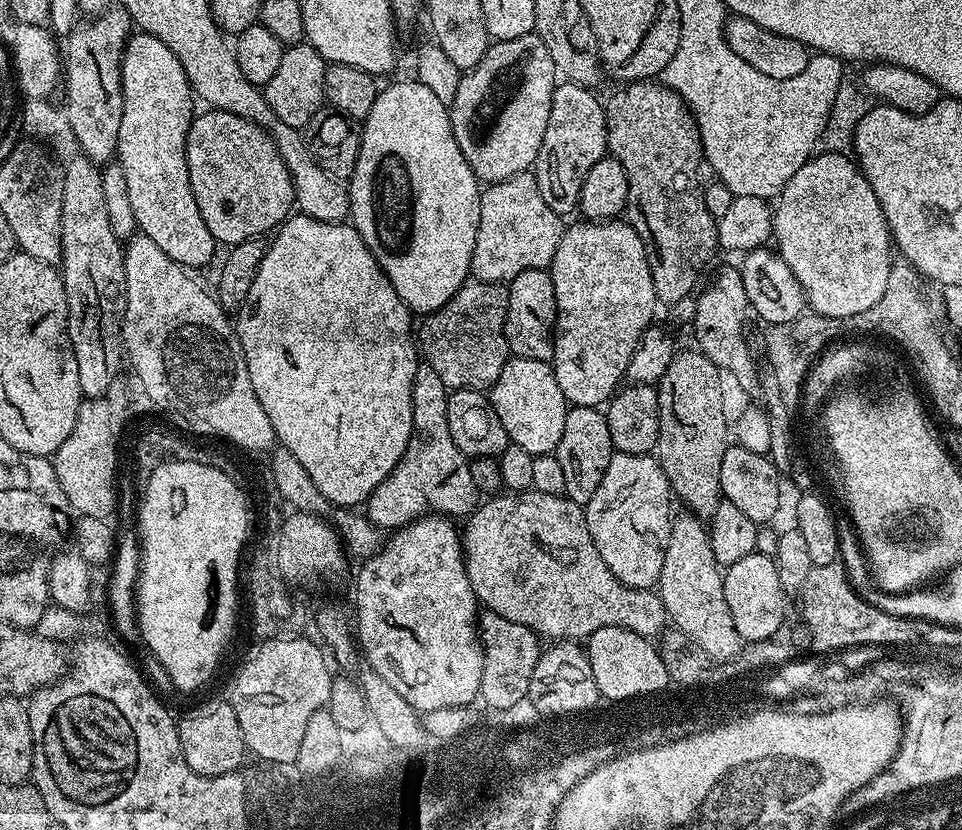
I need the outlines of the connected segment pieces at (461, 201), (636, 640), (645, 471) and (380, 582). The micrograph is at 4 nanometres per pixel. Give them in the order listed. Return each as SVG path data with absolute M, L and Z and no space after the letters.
M415 78L400 80L397 84L392 84L389 88L381 87L376 94L374 106L370 106L370 114L362 122L360 133L360 153L358 162L354 166L352 175L346 181L348 189L348 210L350 213L350 223L358 230L358 234L366 242L366 246L376 255L380 262L380 268L390 278L394 290L398 290L398 298L402 298L404 305L416 314L427 314L436 312L469 279L472 271L472 259L474 258L474 242L478 238L478 218L480 217L480 193L482 191L481 181L476 179L476 175L470 170L462 150L458 150L458 142L454 138L452 129L452 118L449 105L443 104L427 86L422 86Z
M602 626L586 638L586 651L590 670L594 670L594 682L601 697L609 701L611 696L632 696L634 690L661 688L664 685L666 666L660 657L659 647L649 637L634 634L622 626Z
M616 452L610 466L606 466L606 474L602 474L598 490L594 490L594 498L583 505L586 526L590 526L590 538L602 554L602 562L626 587L652 590L659 585L672 529L672 504L672 490L655 455Z
M425 514L419 520L413 520L412 523L397 528L391 533L392 536L383 541L382 547L375 556L369 556L359 565L360 573L358 574L358 596L354 607L354 632L358 637L359 651L364 651L367 667L372 668L378 674L382 674L382 678L386 678L386 682L390 682L390 686L394 686L394 690L398 690L398 694L402 694L402 698L406 698L406 702L410 702L412 708L416 708L421 713L430 710L442 710L443 708L463 708L471 705L480 694L480 683L482 682L482 662L484 661L484 649L480 647L480 634L478 631L478 601L474 590L470 586L470 578L464 569L464 549L462 547L462 536L455 528L453 521L447 516L439 514Z

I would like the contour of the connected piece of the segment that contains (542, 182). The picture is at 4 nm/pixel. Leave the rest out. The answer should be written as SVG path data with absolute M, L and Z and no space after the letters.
M571 82L557 83L554 98L550 102L550 118L546 121L546 134L542 134L542 150L538 150L538 158L534 165L534 175L538 182L538 190L542 190L542 199L546 206L554 210L562 218L568 218L571 212L577 211L582 194L582 182L586 182L586 174L608 152L608 127L602 100L591 88Z

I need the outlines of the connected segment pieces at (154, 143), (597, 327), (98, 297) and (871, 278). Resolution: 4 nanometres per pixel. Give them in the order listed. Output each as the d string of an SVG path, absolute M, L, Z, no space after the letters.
M137 31L129 36L128 44L124 48L122 94L124 109L122 110L122 126L118 126L116 156L122 170L126 173L126 187L134 209L137 229L181 267L187 270L200 268L203 264L211 262L212 255L218 251L218 245L216 239L210 234L210 230L206 230L206 222L202 222L198 202L194 202L194 190L190 190L186 138L194 115L194 109L192 109L194 93L188 84L186 70L182 70L182 62L174 58L174 50L170 50L166 42L145 32Z
M620 218L579 223L569 228L567 225L561 231L558 250L550 265L556 299L556 330L552 338L550 363L569 405L595 408L603 405L627 377L630 358L635 354L644 332L653 327L652 315L658 309L658 301L648 265L648 252L631 224Z
M76 154L69 164L63 165L62 182L62 275L68 307L68 337L78 362L80 391L88 398L104 398L112 384L111 367L116 361L116 340L123 330L126 314L126 266L121 237L110 230L110 214L106 214L106 201L102 194L102 171L89 156Z
M816 154L803 164L801 170L787 182L775 203L773 239L777 252L798 278L807 307L813 313L826 318L850 318L870 310L887 289L894 263L892 232L882 214L882 206L878 206L878 198L874 198L874 190L851 155Z

